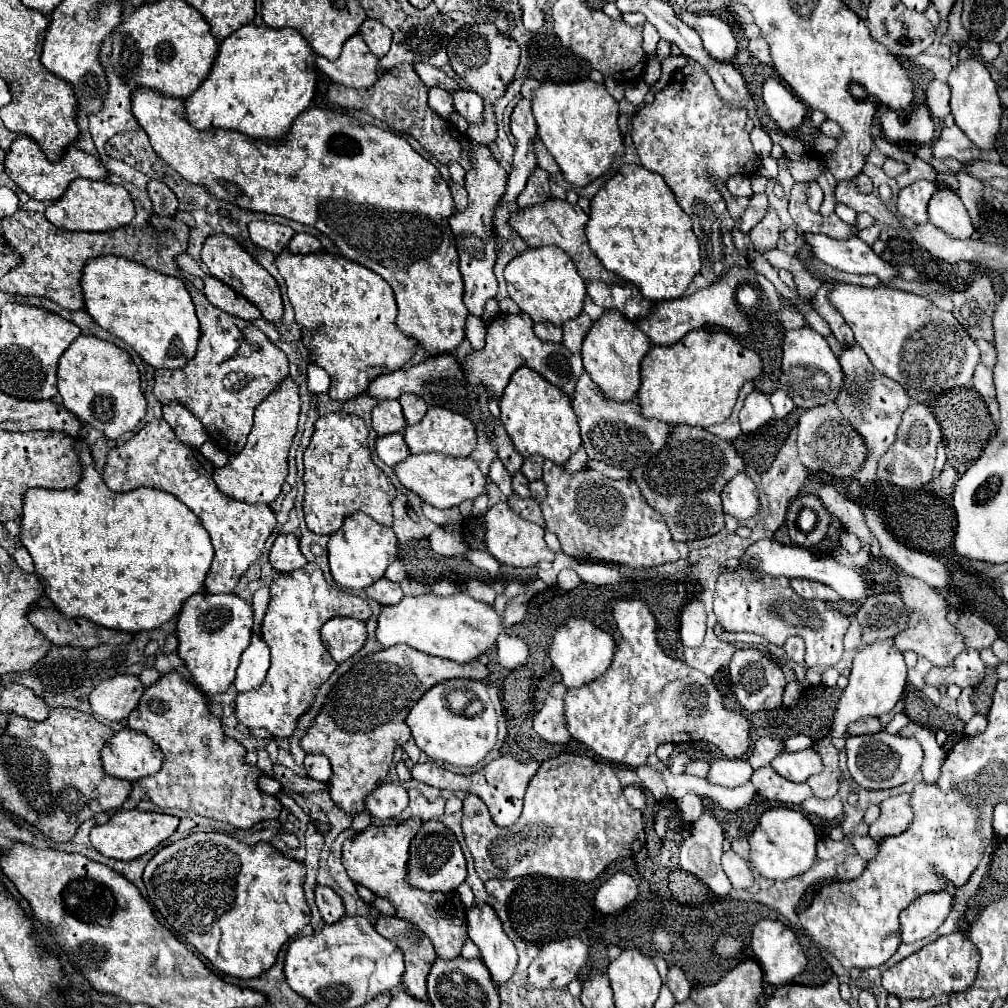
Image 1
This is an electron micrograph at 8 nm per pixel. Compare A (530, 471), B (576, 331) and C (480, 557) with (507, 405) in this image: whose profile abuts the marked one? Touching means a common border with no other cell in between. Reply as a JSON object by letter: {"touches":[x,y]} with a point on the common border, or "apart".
{"A":{"touches":[535,454]},"B":"apart","C":"apart"}

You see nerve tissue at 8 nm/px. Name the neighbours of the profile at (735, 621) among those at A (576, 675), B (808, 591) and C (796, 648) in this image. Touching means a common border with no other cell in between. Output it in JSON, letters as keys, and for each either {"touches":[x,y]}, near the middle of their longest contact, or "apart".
{"A":"apart","B":{"touches":[795,592]},"C":{"touches":[804,645]}}

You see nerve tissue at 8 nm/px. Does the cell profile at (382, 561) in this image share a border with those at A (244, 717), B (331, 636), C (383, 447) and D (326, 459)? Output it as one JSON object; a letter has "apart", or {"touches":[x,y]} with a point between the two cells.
{"A":{"touches":[349,590]},"B":"apart","C":"apart","D":{"touches":[361,513]}}

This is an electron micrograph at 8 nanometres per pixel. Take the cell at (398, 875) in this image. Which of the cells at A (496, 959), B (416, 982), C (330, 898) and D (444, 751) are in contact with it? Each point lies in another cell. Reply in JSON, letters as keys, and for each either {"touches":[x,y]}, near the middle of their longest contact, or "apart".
{"A":{"touches":[466,923]},"B":{"touches":[421,930]},"C":"apart","D":"apart"}

